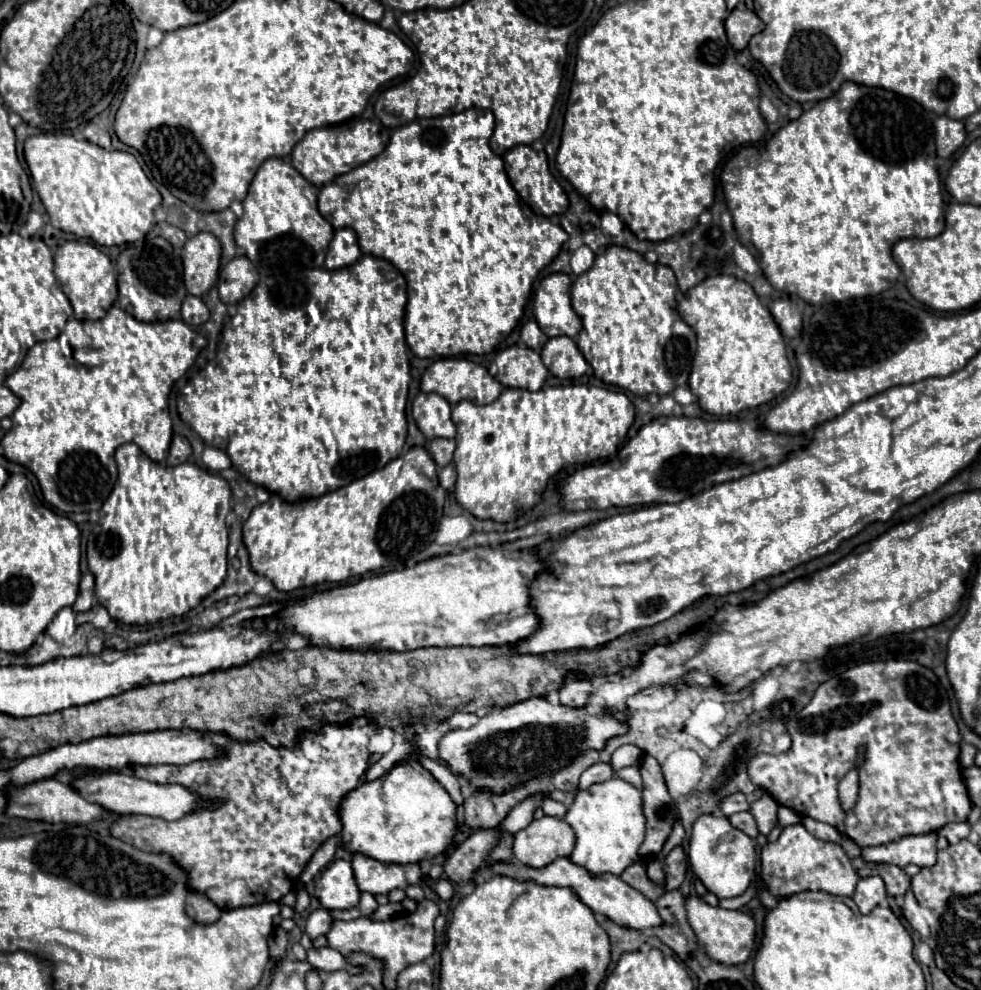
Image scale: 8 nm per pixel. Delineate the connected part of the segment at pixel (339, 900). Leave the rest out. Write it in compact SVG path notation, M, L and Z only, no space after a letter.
M335 859L315 883L315 897L325 909L351 909L359 903L359 889L349 861Z

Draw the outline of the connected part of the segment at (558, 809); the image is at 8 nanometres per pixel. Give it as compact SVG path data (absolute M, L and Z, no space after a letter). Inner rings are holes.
M545 797L545 799L543 799L543 805L541 805L541 809L545 811L545 815L557 817L557 819L563 819L563 817L565 817L565 811L567 811L567 807L565 807L563 803L557 803L557 801L553 801L551 797Z

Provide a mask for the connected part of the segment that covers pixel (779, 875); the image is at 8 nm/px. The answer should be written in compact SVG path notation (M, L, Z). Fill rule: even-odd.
M801 823L785 827L777 841L767 843L761 851L761 879L773 897L785 897L799 891L825 891L831 895L851 897L859 881L847 853L841 845L813 837Z

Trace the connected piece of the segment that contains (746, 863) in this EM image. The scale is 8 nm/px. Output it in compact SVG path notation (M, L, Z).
M709 813L701 815L693 825L687 860L694 876L701 879L707 891L715 893L719 899L731 899L743 895L751 885L757 855L755 855L755 843L749 835L735 829L727 817Z

